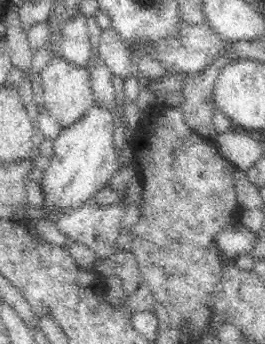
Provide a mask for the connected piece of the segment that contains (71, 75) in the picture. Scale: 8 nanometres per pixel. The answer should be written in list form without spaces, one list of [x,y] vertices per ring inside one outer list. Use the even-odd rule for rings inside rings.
[[[61,57],[52,59],[41,71],[40,77],[44,90],[44,109],[61,125],[61,129],[75,125],[95,102],[88,70],[75,67]]]

